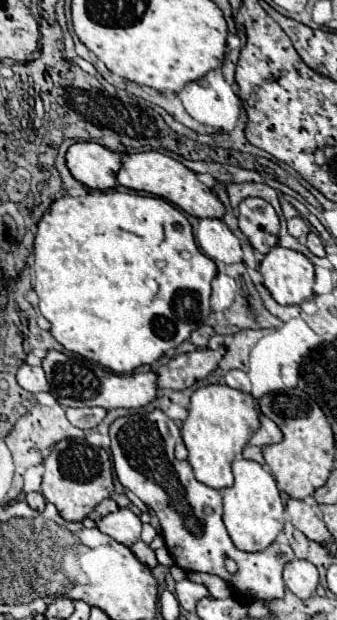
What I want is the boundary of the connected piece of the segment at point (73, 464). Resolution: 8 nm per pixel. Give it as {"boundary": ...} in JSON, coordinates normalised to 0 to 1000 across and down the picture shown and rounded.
{"boundary":[[[249,708],[172,711],[131,740],[131,756],[125,795],[136,808],[160,811],[178,831],[202,840],[243,840],[303,805],[326,802],[338,792],[320,731],[303,721],[261,718]]]}

